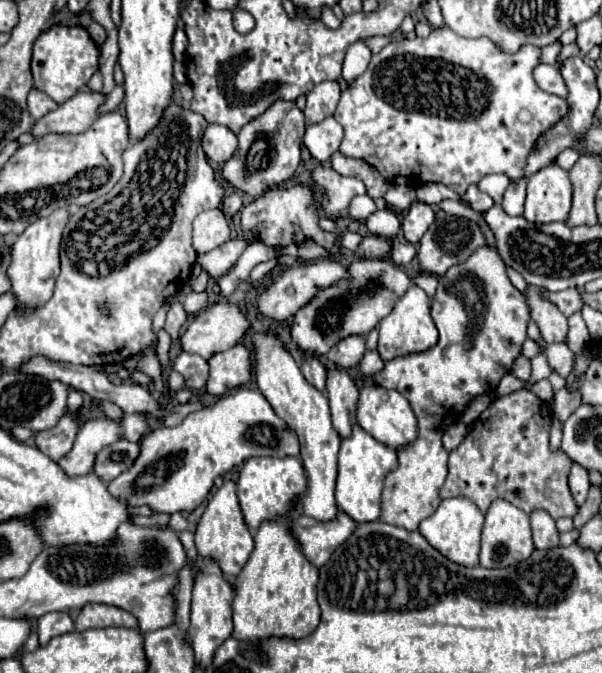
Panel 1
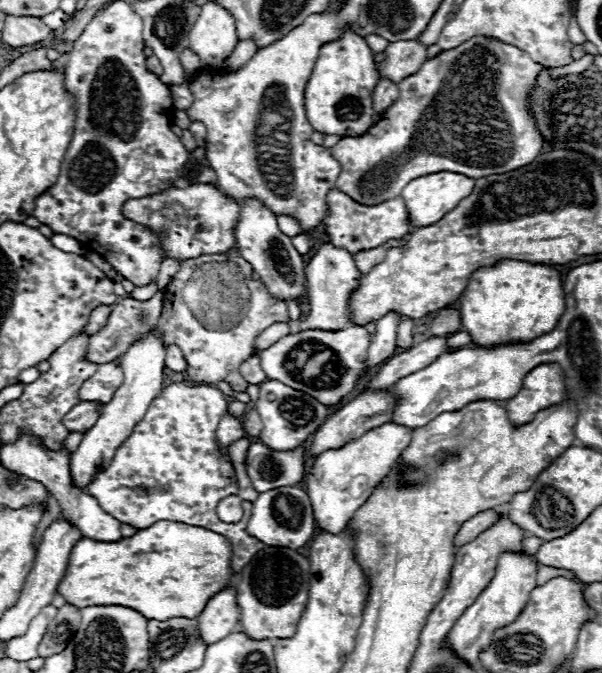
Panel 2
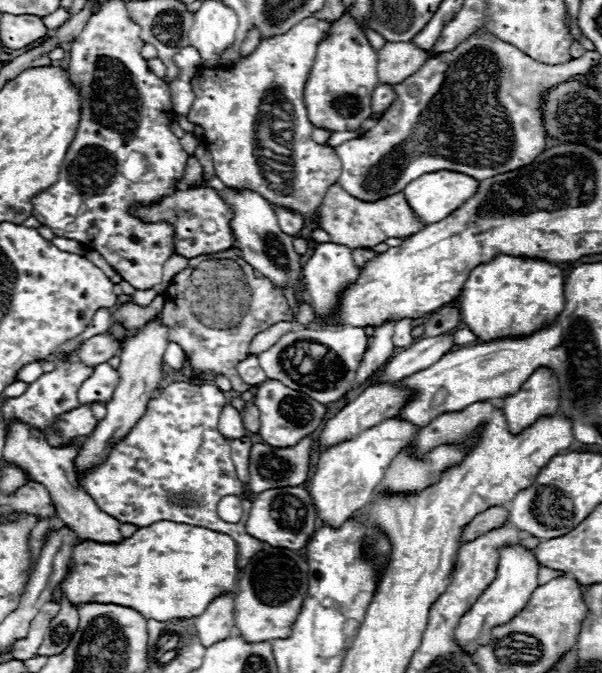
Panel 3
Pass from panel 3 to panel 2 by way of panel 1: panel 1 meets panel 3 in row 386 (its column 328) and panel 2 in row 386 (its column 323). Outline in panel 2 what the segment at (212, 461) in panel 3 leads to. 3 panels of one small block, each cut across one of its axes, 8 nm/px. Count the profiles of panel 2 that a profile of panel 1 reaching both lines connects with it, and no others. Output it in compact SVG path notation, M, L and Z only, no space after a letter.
M184 382L166 386L150 402L148 412L134 426L132 434L120 444L110 466L96 474L88 494L100 502L104 512L138 530L158 520L172 520L222 534L234 548L230 568L240 572L264 544L246 532L252 502L242 502L244 516L240 522L226 524L216 516L218 502L240 492L232 464L216 452L216 428L226 408L228 400L216 386L190 386Z

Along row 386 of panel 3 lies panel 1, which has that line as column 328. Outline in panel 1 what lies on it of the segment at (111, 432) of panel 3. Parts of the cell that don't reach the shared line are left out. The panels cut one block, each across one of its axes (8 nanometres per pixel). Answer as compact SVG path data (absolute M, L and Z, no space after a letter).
M328 116L322 122L310 124L306 128L304 144L318 162L326 162L338 150L342 136L344 130L340 128L340 124L334 120L334 116Z

